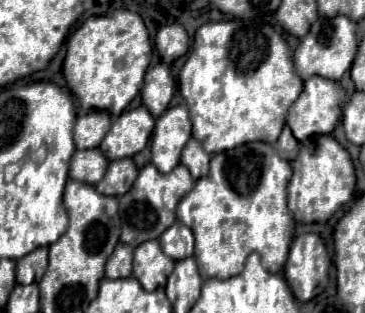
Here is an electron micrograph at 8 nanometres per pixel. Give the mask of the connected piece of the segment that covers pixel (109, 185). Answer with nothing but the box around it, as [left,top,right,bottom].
[95,159,137,197]

